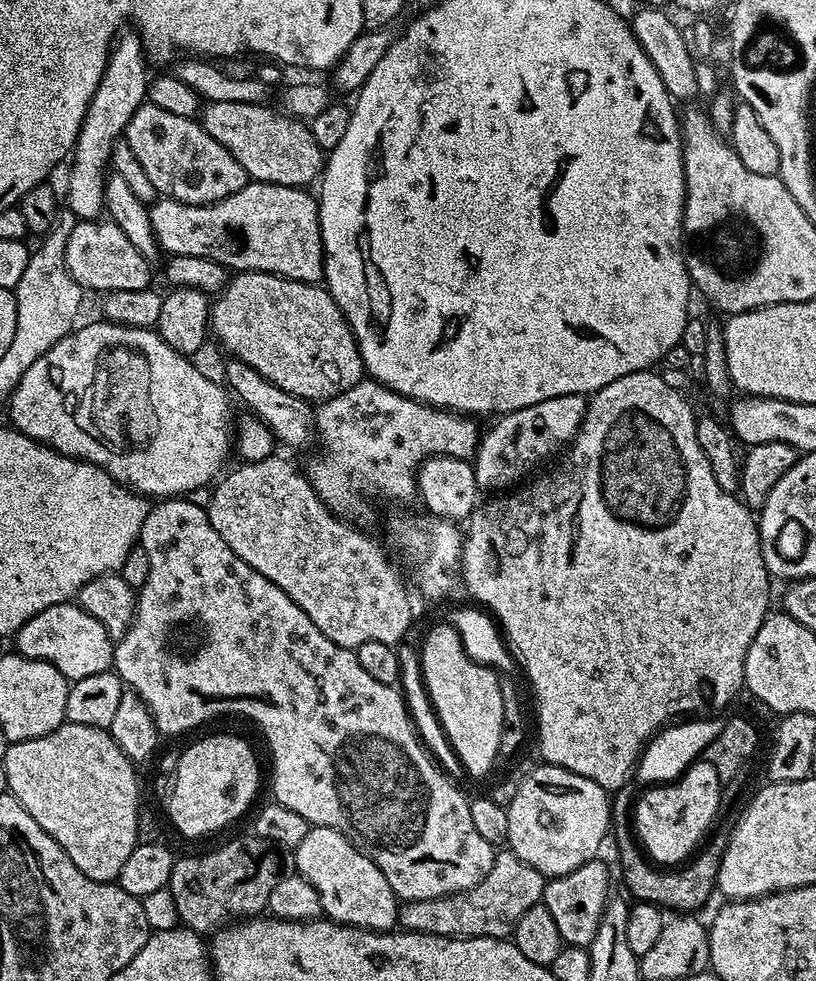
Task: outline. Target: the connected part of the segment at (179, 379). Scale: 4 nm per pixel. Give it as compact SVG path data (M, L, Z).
M103 323L88 324L85 328L77 327L68 333L68 336L62 337L56 345L52 346L44 356L38 358L22 374L21 381L18 382L17 388L13 390L12 396L6 403L8 416L12 419L11 427L15 431L21 432L22 435L36 440L39 444L53 448L55 452L61 452L64 456L72 456L76 460L84 460L87 464L98 465L102 470L110 473L116 479L117 484L123 484L125 488L145 498L153 498L152 496L180 498L185 494L192 494L195 488L206 487L205 489L207 489L221 475L220 467L227 462L228 451L231 448L233 451L234 448L234 416L232 420L232 412L228 409L229 393L219 383L216 385L210 377L203 376L192 365L193 361L189 357L166 346L166 342L161 338L159 332L150 328L131 328L125 324Z

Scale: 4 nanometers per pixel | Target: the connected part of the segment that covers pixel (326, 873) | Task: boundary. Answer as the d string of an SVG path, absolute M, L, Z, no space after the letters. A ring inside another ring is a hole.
M309 827L306 838L294 850L295 871L304 876L318 890L320 907L327 919L355 928L371 928L386 932L398 924L398 901L386 874L364 851L357 848L336 828Z

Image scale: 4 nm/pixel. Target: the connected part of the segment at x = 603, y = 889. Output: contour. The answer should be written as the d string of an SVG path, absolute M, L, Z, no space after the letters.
M600 858L587 860L582 866L578 866L578 870L565 876L551 877L545 883L542 903L546 910L550 910L565 945L588 948L594 942L594 934L598 934L598 922L602 922L602 910L610 895L608 868L602 861Z

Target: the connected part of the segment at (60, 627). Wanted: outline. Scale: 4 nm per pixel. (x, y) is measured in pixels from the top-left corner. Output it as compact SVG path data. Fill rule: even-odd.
M76 602L50 606L34 614L30 622L17 630L14 643L19 655L52 664L70 682L90 678L90 674L102 674L113 667L114 642L110 634L106 634L106 626L102 626L98 618L90 618Z

